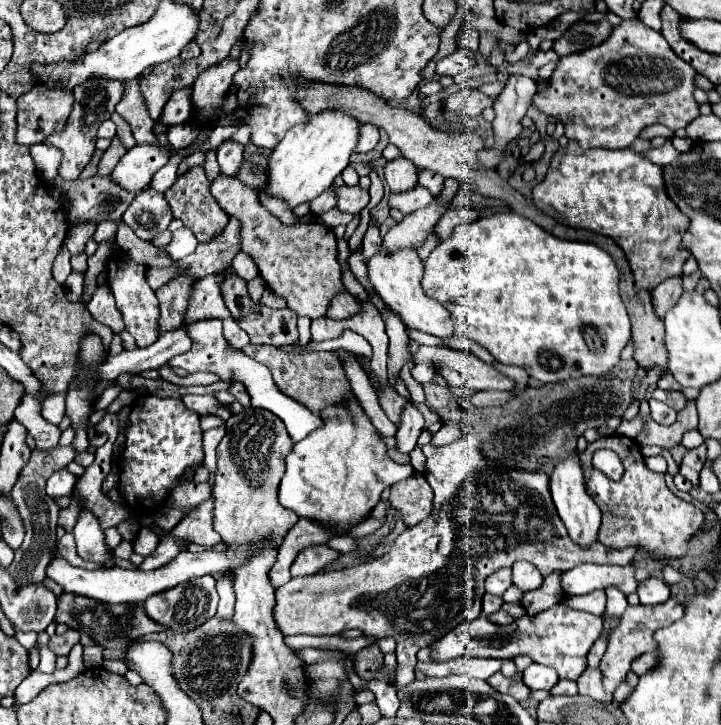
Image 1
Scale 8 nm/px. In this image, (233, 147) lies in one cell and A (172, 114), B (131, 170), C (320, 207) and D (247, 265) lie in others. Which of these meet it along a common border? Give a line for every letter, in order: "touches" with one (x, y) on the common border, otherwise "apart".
A: apart
B: apart
C: apart
D: apart

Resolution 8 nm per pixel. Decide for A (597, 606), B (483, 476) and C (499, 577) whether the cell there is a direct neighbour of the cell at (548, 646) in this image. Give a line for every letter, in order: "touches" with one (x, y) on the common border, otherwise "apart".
A: touches (581, 610)
B: touches (455, 627)
C: apart

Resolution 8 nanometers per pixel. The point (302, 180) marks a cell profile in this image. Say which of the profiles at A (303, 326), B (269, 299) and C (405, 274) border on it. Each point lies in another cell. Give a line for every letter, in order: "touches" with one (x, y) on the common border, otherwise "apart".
A: apart
B: apart
C: apart

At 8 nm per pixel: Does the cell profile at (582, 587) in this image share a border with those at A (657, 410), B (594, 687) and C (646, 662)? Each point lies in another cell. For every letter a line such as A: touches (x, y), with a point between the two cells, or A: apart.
A: apart
B: apart
C: apart

